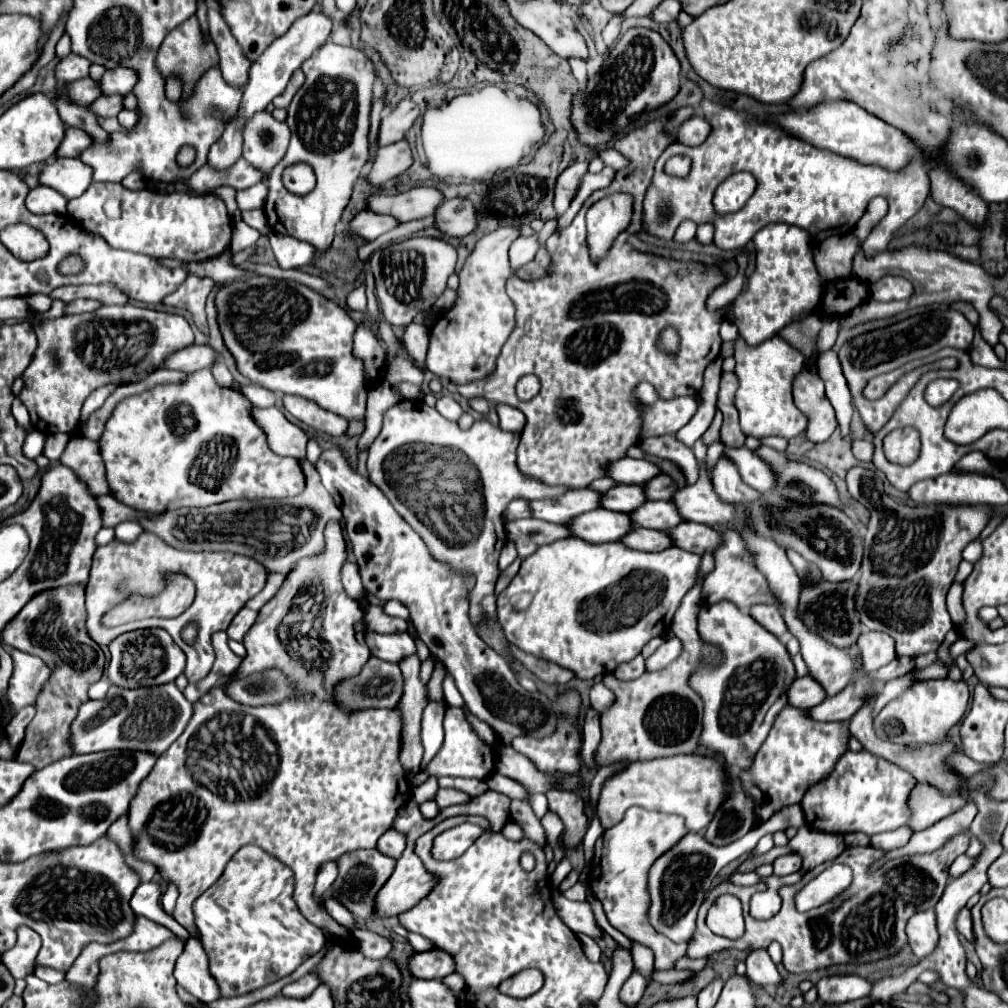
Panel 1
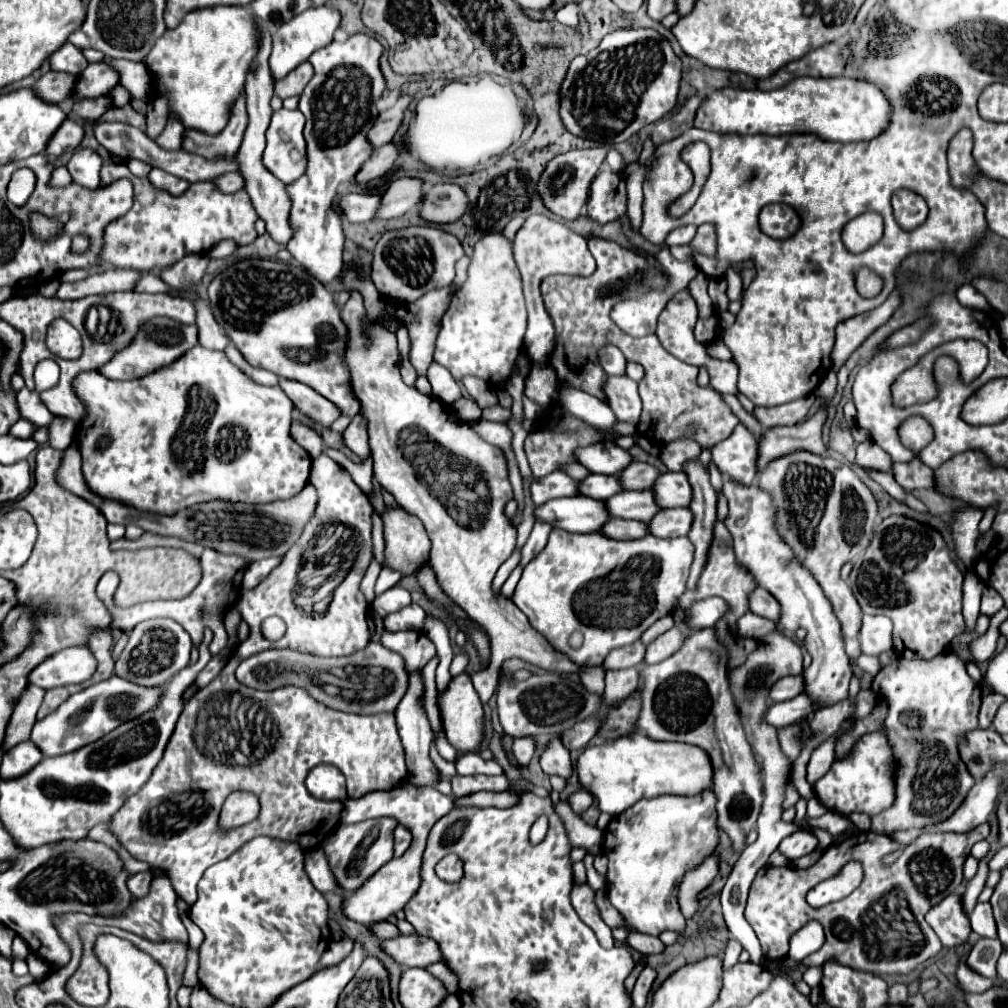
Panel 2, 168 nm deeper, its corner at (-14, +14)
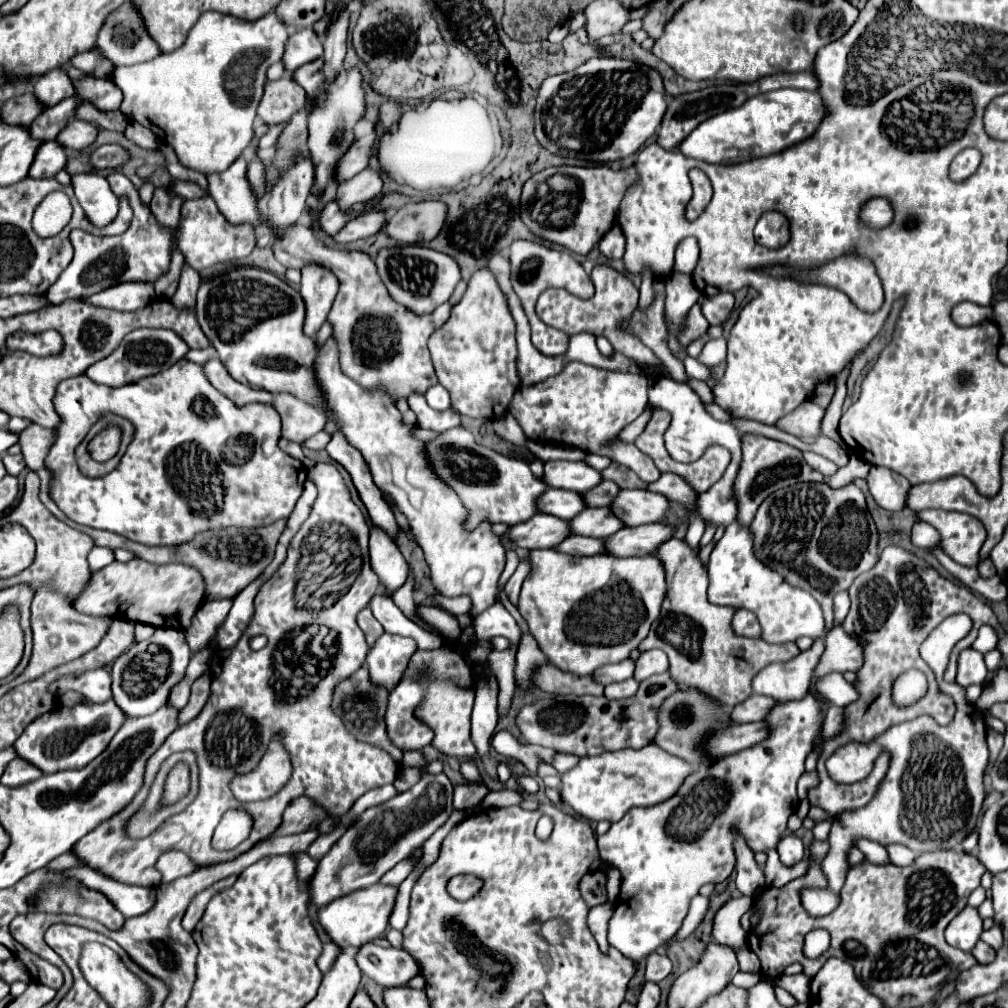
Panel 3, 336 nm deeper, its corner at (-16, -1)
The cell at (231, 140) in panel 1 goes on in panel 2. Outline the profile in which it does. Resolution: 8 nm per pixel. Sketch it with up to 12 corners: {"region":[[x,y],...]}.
{"region":[[326,5],[282,23],[270,69],[282,79],[332,41],[340,13]]}

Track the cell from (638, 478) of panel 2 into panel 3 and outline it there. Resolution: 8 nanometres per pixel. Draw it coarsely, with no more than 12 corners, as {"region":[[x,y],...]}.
{"region":[[604,480],[584,494],[590,506],[612,506],[620,486]]}

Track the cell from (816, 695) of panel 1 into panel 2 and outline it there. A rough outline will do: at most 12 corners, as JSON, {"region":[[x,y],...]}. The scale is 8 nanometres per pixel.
{"region":[[782,677],[772,685],[772,701],[788,701],[802,693],[802,677]]}

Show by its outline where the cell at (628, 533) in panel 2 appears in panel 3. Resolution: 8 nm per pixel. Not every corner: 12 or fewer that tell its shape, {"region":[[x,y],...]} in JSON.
{"region":[[568,536],[556,550],[572,556],[606,552],[604,540]]}

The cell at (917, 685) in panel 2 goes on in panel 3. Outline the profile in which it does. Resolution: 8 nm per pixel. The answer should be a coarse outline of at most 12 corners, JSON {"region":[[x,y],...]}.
{"region":[[956,702],[876,742],[880,792],[842,814],[822,860],[840,892],[858,838],[916,854],[960,848],[980,824],[984,712]]}

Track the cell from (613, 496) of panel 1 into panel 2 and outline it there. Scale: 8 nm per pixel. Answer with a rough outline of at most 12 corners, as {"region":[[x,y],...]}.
{"region":[[588,475],[578,493],[604,501],[622,491],[618,477]]}

